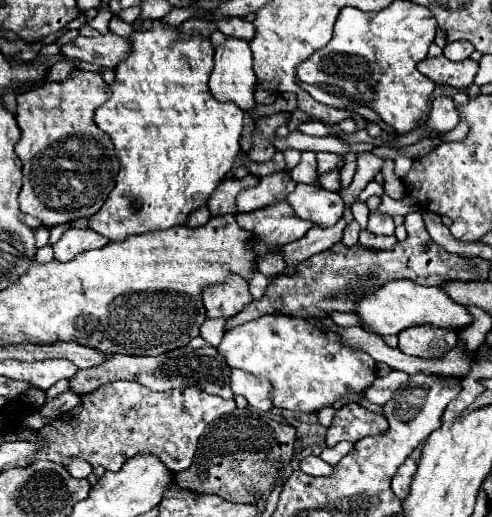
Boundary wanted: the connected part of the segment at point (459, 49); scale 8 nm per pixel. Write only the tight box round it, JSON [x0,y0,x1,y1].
[443,41,475,61]

